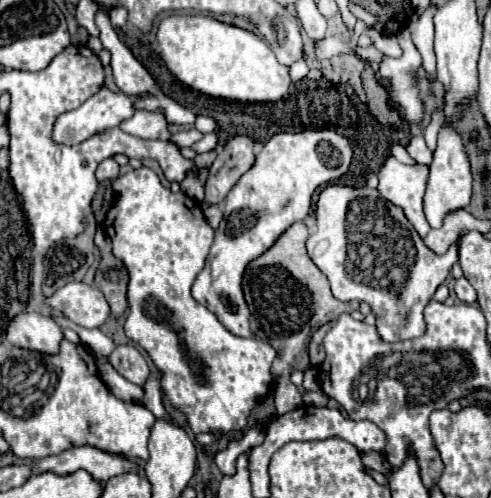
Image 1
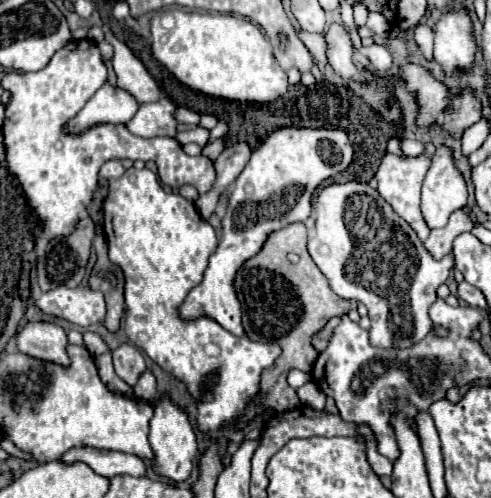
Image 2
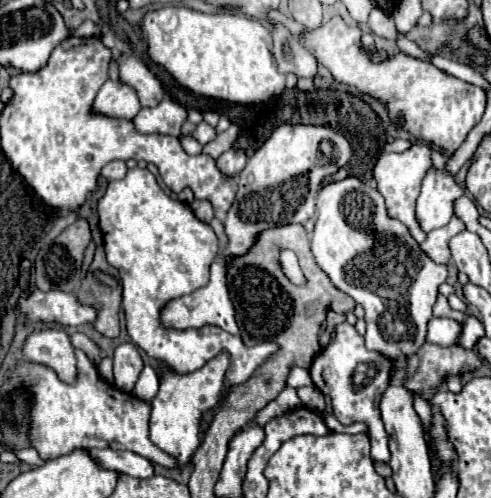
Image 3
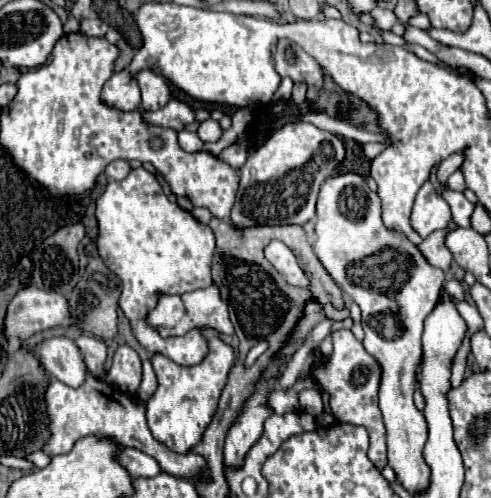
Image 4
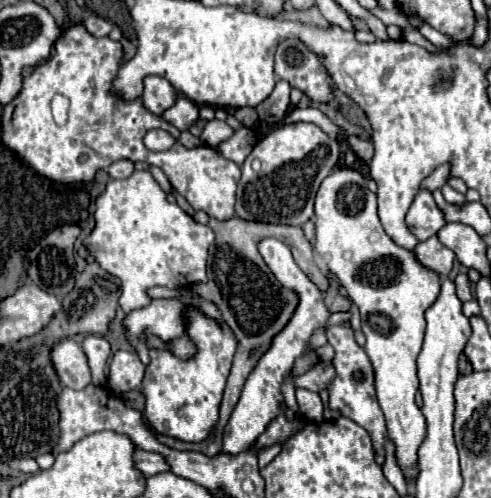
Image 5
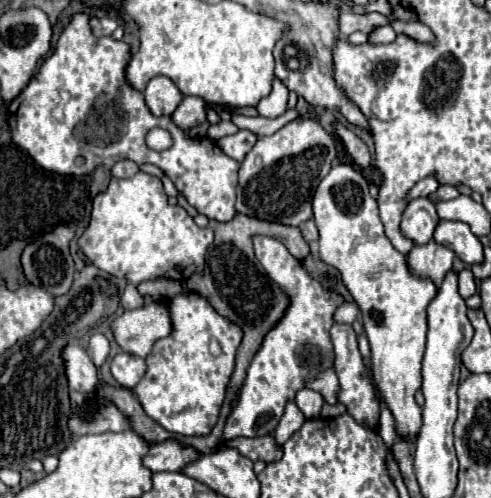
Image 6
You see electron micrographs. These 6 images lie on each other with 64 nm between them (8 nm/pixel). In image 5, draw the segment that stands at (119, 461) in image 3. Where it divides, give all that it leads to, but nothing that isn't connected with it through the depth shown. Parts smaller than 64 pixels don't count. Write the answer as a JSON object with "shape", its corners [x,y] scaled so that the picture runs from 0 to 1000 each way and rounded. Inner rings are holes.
{"shape":[[[281,900],[273,908],[273,936],[277,936],[281,948],[293,952],[293,960],[326,952],[326,948],[338,948],[346,940],[338,932],[334,916],[314,912],[314,908],[297,908],[297,904],[281,904]]]}

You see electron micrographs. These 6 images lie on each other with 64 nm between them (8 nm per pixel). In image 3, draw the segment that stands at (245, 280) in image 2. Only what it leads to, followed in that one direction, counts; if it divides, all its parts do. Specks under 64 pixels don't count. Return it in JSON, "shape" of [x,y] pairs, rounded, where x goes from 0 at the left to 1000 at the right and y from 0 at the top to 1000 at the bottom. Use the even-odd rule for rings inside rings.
{"shape":[[[582,450],[534,466],[525,474],[521,494],[501,514],[473,522],[473,534],[464,542],[464,582],[481,614],[481,643],[497,691],[513,695],[546,683],[546,675],[558,675],[558,683],[570,691],[570,703],[558,711],[558,719],[550,719],[538,735],[530,735],[501,771],[473,779],[452,819],[440,827],[444,839],[432,843],[411,896],[395,916],[395,924],[407,924],[411,916],[411,940],[399,944],[432,956],[436,952],[448,956],[448,940],[456,932],[468,880],[485,863],[493,863],[546,807],[554,807],[582,779],[591,739],[611,735],[627,743],[635,735],[635,723],[652,707],[648,675],[664,643],[664,627],[680,622],[705,631],[725,614],[725,606],[713,594],[697,590],[676,574],[668,554],[640,526],[640,514],[631,506],[631,482],[615,450]],[[570,498],[595,502],[603,506],[603,514],[611,514],[611,542],[623,558],[623,570],[603,574],[578,554],[570,522],[562,522],[562,506],[570,506]]]}

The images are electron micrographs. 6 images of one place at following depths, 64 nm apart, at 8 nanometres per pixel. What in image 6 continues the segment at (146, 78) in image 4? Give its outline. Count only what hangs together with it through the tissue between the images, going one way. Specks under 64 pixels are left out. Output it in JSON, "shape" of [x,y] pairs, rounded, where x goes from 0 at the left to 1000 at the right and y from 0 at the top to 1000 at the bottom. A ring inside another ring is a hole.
{"shape":[[[318,153],[301,165],[293,181],[297,213],[314,233],[346,233],[371,201],[371,185],[358,169],[334,153]]]}

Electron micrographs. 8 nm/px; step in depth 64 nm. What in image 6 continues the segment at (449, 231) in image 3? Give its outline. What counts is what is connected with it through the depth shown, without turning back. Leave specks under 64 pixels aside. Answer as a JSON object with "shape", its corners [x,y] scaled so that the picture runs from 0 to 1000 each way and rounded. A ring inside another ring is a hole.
{"shape":[[[876,482],[872,490],[847,490],[831,510],[835,542],[859,558],[884,562],[888,574],[900,570],[904,550],[921,538],[925,506]]]}

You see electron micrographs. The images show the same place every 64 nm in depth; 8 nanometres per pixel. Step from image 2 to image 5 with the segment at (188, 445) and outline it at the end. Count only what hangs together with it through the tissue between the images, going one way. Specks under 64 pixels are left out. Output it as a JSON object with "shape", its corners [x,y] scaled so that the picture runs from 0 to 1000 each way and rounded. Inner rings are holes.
{"shape":[[[383,622],[379,639],[379,671],[403,695],[403,707],[387,723],[367,723],[342,703],[305,703],[305,735],[289,767],[297,799],[293,835],[318,871],[367,888],[411,888],[444,843],[444,815],[485,687],[464,655],[444,655],[440,643],[399,622]],[[375,811],[379,819],[371,819]]]}

